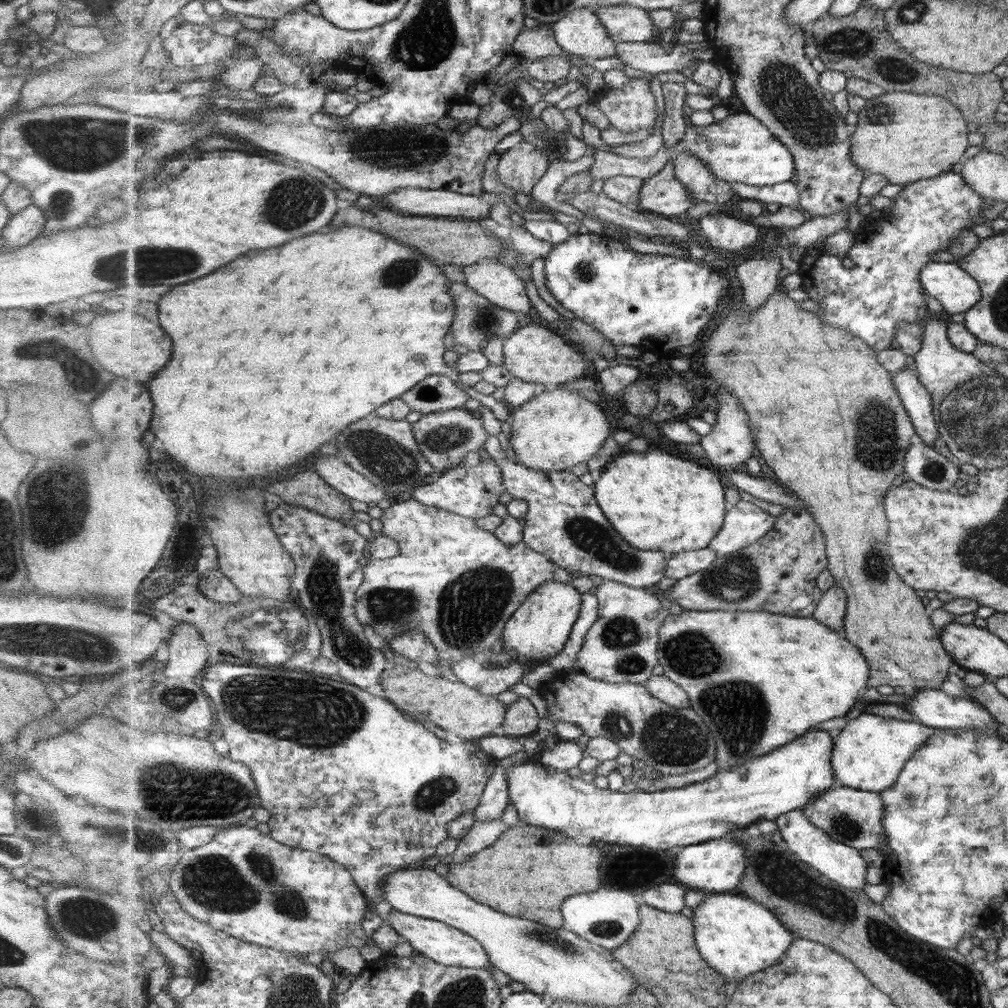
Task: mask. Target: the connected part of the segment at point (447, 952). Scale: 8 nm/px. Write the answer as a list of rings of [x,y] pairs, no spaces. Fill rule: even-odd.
[[[406,913],[385,914],[383,917],[387,923],[391,923],[391,927],[395,928],[396,932],[402,935],[403,940],[407,940],[415,948],[415,952],[419,955],[425,955],[448,967],[488,970],[492,967],[491,959],[489,959],[489,954],[483,944],[462,930],[453,928],[450,924]]]

